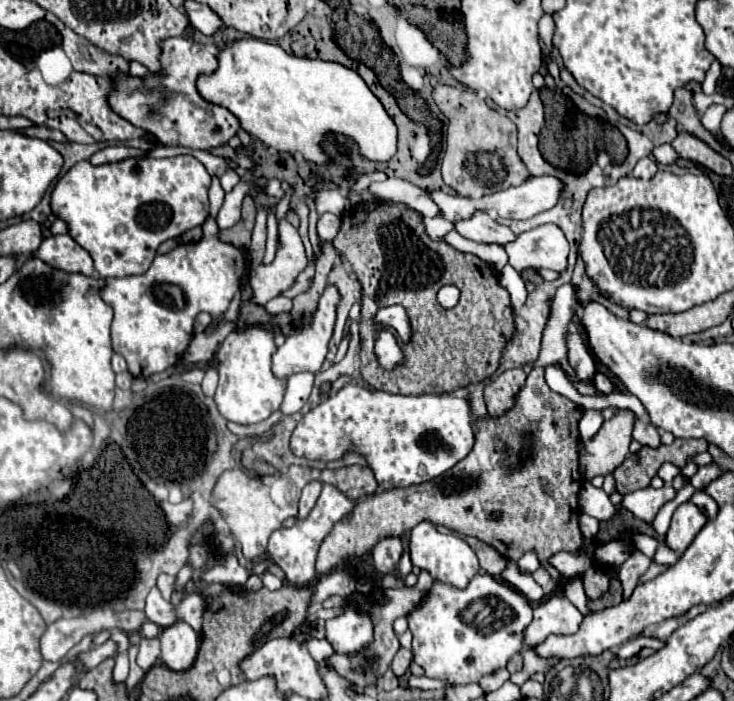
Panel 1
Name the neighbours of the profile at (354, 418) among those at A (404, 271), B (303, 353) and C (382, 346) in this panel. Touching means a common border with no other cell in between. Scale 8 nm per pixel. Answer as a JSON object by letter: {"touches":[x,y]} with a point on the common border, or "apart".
{"A":{"touches":[400,394]},"B":"apart","C":"apart"}

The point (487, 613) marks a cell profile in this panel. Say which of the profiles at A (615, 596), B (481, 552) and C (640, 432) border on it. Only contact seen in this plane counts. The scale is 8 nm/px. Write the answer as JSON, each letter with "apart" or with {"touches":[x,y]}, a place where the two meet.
{"A":"apart","B":{"touches":[492,574]},"C":"apart"}

